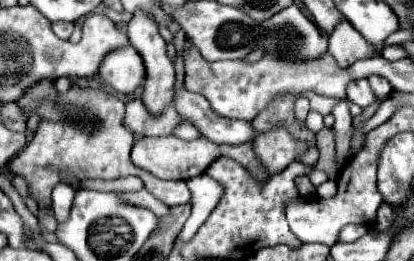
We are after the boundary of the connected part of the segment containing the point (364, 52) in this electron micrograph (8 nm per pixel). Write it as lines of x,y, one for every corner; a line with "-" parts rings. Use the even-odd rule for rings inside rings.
342,20
342,22
334,28
334,32
330,34
330,38
328,38
328,52
330,52
334,58
338,58
338,61
345,61
345,64
341,64
341,66
346,66
347,61
348,63
353,63
352,59
368,58
370,51
373,51
374,55
374,47
368,44
368,42
354,30
354,26
350,26
346,20

